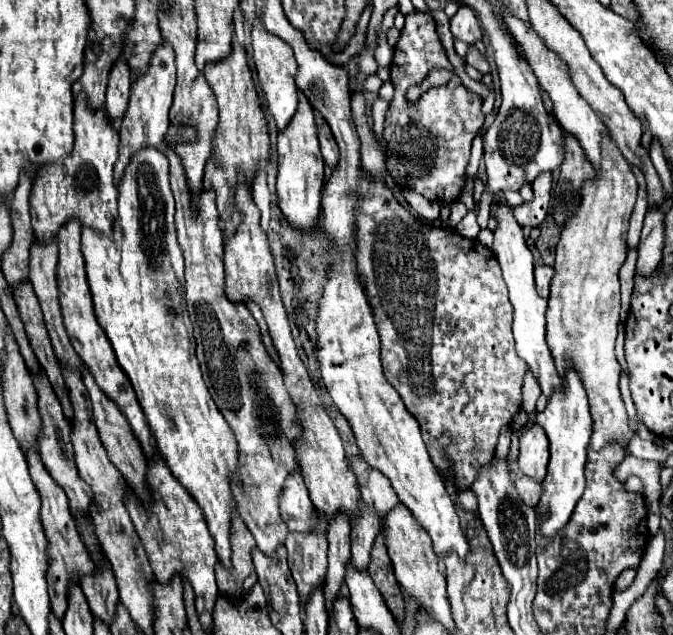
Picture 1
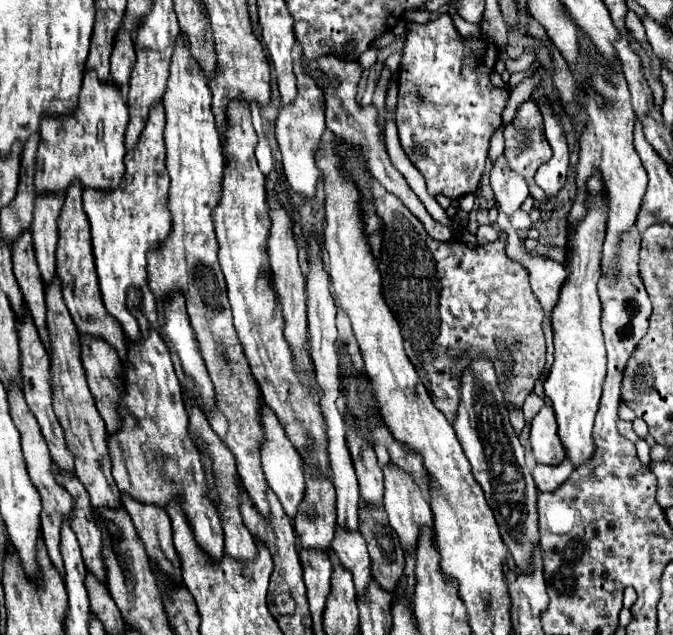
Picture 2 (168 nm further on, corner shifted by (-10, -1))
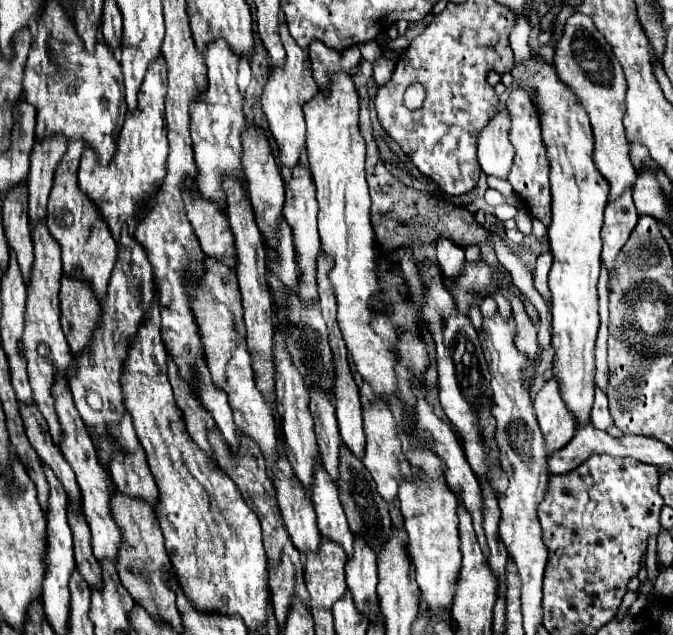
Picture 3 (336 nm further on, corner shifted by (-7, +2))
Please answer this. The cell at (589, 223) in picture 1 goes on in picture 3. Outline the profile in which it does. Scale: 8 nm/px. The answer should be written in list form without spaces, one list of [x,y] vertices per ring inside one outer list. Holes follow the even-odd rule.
[[[572,13],[566,19],[562,37],[556,41],[554,51],[556,51],[554,65],[558,69],[560,79],[576,91],[580,103],[584,105],[590,117],[592,135],[594,135],[594,153],[592,153],[594,165],[610,183],[610,201],[614,201],[616,197],[620,197],[624,189],[632,187],[632,181],[636,181],[636,169],[632,167],[628,155],[630,145],[622,125],[626,113],[626,105],[624,105],[626,79],[622,67],[616,61],[616,57],[612,57],[612,47],[606,43],[604,35],[594,27],[592,19],[584,13]]]

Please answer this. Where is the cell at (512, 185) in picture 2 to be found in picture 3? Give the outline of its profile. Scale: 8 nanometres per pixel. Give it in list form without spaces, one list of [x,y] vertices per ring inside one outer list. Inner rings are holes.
[[[500,109],[492,121],[482,129],[478,137],[478,163],[486,175],[504,177],[510,173],[514,149],[508,141],[510,117],[506,109]]]

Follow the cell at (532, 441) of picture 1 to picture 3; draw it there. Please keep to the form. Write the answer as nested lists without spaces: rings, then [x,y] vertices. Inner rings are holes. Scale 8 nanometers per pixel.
[[[556,379],[544,383],[544,387],[534,397],[534,411],[538,415],[538,425],[546,439],[548,453],[562,449],[576,433],[576,417],[568,413],[560,397]]]

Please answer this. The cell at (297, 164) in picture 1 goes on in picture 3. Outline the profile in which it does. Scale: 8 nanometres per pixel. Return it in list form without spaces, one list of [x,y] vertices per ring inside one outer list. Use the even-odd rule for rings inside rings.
[[[284,19],[280,23],[280,37],[282,37],[282,43],[284,43],[284,49],[286,49],[286,63],[282,67],[272,67],[270,69],[268,83],[264,85],[264,93],[262,93],[262,111],[264,111],[264,115],[270,123],[270,131],[272,131],[274,139],[278,141],[280,161],[284,163],[284,167],[292,169],[294,165],[298,165],[298,161],[302,157],[302,147],[304,147],[306,127],[304,127],[302,105],[316,97],[318,85],[312,77],[306,49],[300,49],[294,43],[294,39],[288,33],[288,25],[286,25]]]

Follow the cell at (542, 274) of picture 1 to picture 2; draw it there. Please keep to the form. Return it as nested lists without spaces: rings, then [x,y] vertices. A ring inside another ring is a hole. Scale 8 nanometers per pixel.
[[[497,202],[495,203],[495,208],[498,211],[497,223],[501,230],[507,233],[507,238],[505,238],[505,252],[507,252],[507,256],[509,256],[511,260],[523,264],[523,268],[527,268],[529,278],[531,278],[531,288],[533,288],[537,300],[539,300],[541,306],[543,306],[543,332],[546,340],[546,364],[539,379],[545,379],[554,361],[553,330],[550,318],[551,311],[553,310],[553,306],[557,304],[557,300],[559,300],[559,292],[561,292],[561,286],[563,286],[563,282],[565,282],[565,278],[567,278],[567,272],[565,272],[565,266],[563,266],[563,264],[555,262],[555,260],[549,260],[549,258],[543,258],[543,256],[533,256],[533,254],[527,252],[524,249],[523,241],[520,239],[519,235],[517,235],[517,230],[511,226],[509,218],[499,208]],[[515,245],[520,245],[520,247],[515,247]]]

